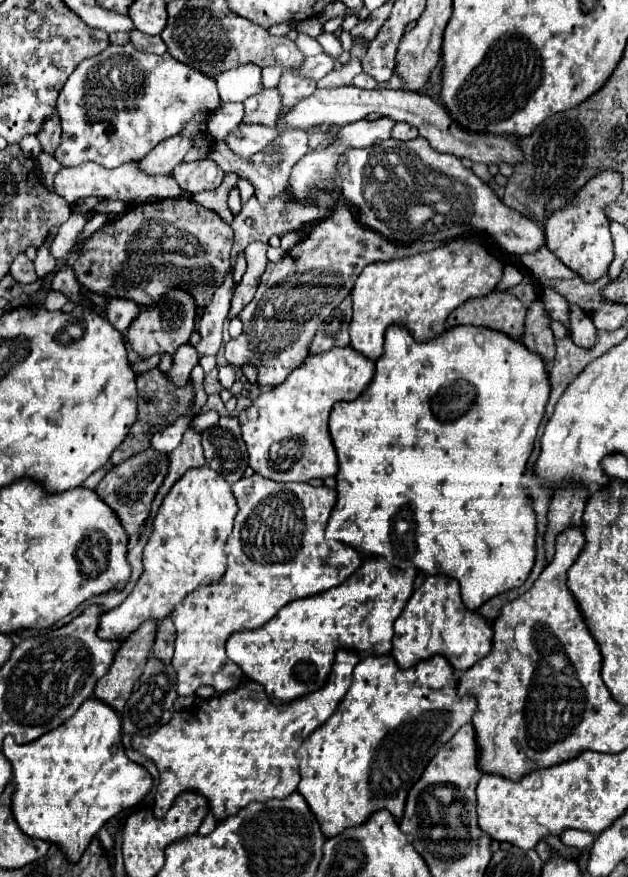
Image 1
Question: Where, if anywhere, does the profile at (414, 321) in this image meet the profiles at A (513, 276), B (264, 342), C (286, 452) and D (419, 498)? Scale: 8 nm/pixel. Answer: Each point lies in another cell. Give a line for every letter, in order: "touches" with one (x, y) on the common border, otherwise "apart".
A: touches (500, 279)
B: touches (390, 261)
C: touches (361, 354)
D: touches (409, 333)

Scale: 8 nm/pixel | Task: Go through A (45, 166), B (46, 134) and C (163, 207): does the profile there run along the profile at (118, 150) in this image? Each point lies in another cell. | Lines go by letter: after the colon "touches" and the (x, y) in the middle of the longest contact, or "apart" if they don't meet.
A: touches (57, 161)
B: touches (60, 131)
C: apart

